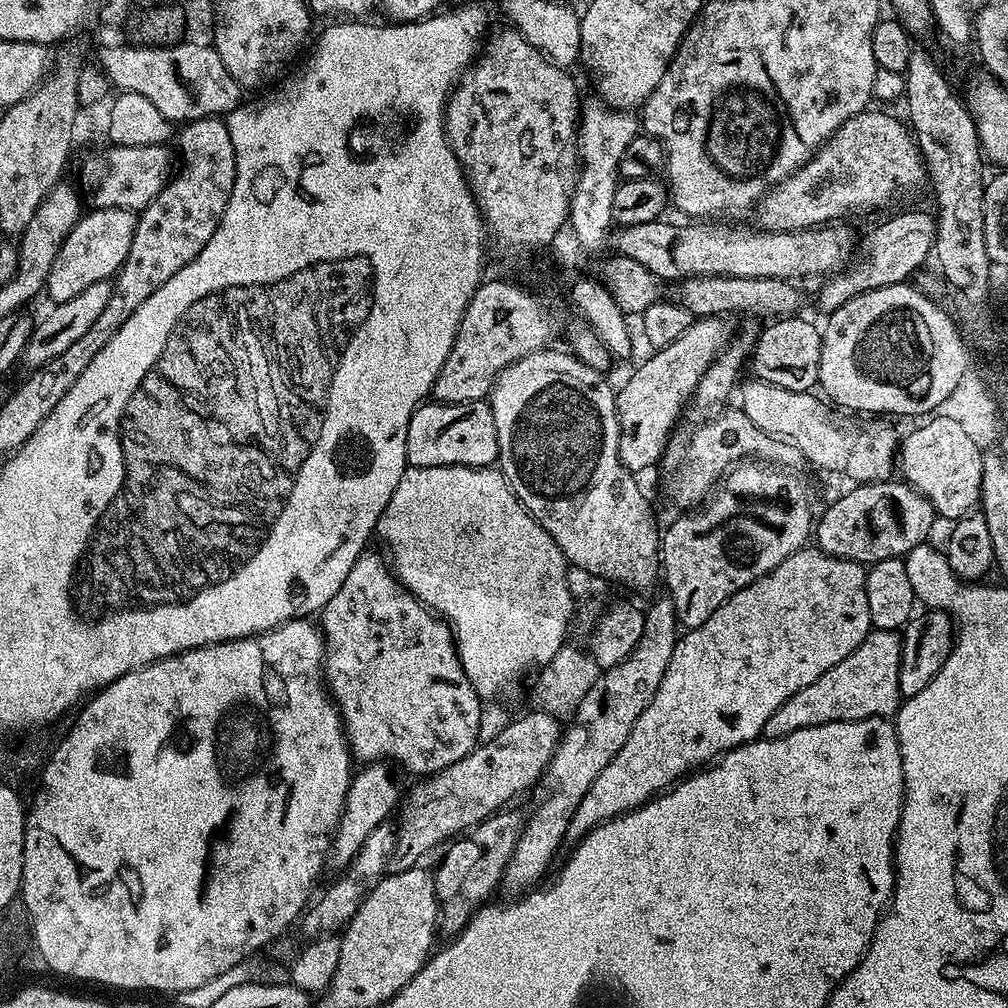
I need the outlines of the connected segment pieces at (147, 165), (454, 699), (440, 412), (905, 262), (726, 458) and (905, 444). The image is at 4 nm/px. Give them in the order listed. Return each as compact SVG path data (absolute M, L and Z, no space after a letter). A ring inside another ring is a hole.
M163 144L105 147L101 152L90 153L81 162L79 187L85 193L92 192L92 208L128 208L139 213L168 185L174 172L173 149L171 152L171 147Z
M371 554L360 556L350 574L346 574L338 594L320 609L318 627L324 637L322 671L344 721L344 734L353 757L364 760L360 762L397 760L402 767L417 772L417 777L427 778L466 758L478 747L482 701L470 678L466 678L451 628L406 591L391 567L381 560Z
M487 401L466 404L426 402L411 416L410 426L407 427L407 458L411 467L489 467L498 457L497 426L492 407Z
M900 212L897 216L892 216L889 220L884 220L873 232L868 232L864 236L864 241L859 241L858 252L860 256L855 262L849 263L843 270L829 275L823 281L820 288L820 308L824 314L830 314L838 310L850 298L854 298L863 292L869 292L875 288L881 288L887 284L902 284L909 279L915 268L923 269L926 261L933 255L936 242L936 216L928 212Z
M741 410L725 411L714 422L700 422L695 427L693 432L673 431L662 457L664 492L680 510L691 510L703 504L725 473L745 458L780 462L776 460L784 460L794 452L784 441L758 430L758 426L754 426L754 422L750 422L750 418Z
M939 414L925 419L921 428L916 428L908 437L903 437L898 448L898 472L903 482L931 502L937 517L945 516L948 522L955 522L969 515L980 503L982 486L982 462L985 453L974 444L973 439L965 433L963 427L951 418Z

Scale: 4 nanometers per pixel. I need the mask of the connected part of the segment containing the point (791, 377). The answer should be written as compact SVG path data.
M799 315L787 318L776 318L761 336L757 335L754 347L750 353L750 368L753 368L755 379L765 380L774 386L782 386L782 390L798 390L799 392L812 392L817 387L820 378L820 359L822 358L822 335L819 327L815 328L808 320L799 320Z

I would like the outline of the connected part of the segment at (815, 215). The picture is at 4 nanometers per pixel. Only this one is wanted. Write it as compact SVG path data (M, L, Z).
M865 110L854 114L854 118L847 120L834 135L828 137L828 141L821 146L820 151L816 153L812 159L807 160L800 169L794 174L790 174L780 184L768 189L764 196L760 199L759 204L754 209L754 215L761 229L766 232L800 232L803 228L818 228L821 226L831 225L839 216L844 216L847 212L856 212L859 208L884 208L887 204L892 204L895 200L903 198L907 192L912 192L920 183L925 183L926 167L923 157L921 156L920 148L916 143L913 133L910 131L909 125L899 120L896 116L891 116L888 112L872 112L873 110Z

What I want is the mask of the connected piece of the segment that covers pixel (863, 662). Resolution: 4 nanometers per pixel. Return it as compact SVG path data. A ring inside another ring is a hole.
M873 628L850 655L838 662L838 666L830 666L830 670L826 670L822 678L810 682L810 686L802 686L802 690L790 697L777 712L770 714L763 735L767 739L777 740L786 734L794 734L794 730L839 720L895 717L896 709L902 703L898 686L898 670L902 658L901 639L899 631Z

